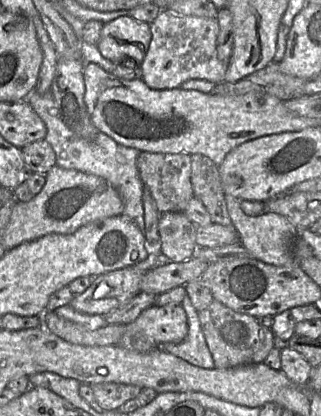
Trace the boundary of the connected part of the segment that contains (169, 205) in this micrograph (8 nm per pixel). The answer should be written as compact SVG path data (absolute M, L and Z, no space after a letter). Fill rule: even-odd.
M140 152L137 167L143 185L153 197L160 213L184 212L194 197L191 185L191 162L188 154Z

